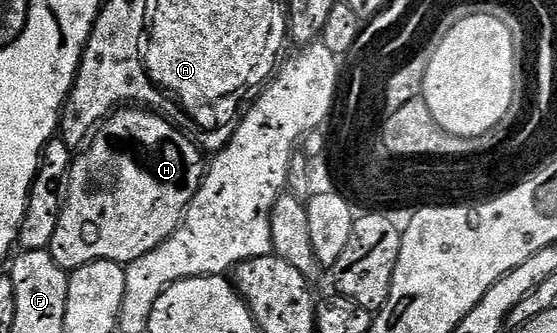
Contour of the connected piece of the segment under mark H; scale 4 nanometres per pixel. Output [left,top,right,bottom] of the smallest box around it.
[49,106,205,270]

